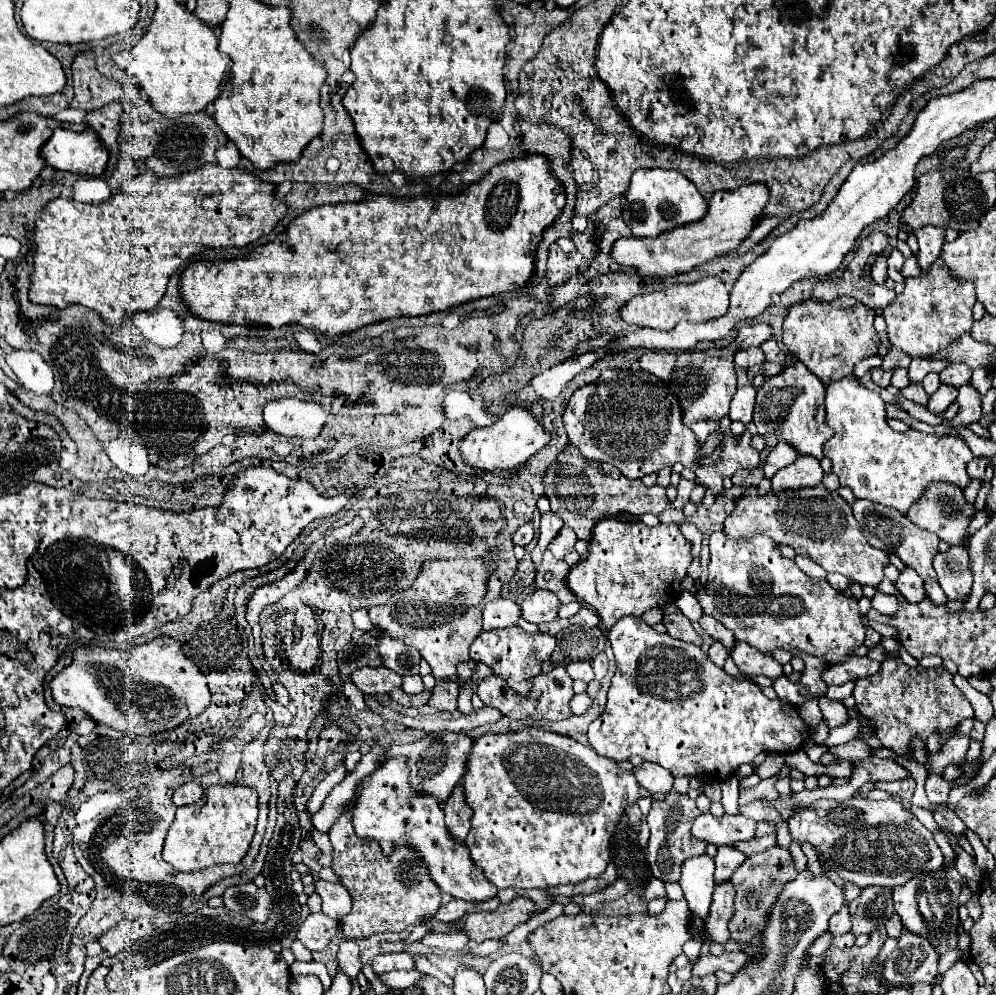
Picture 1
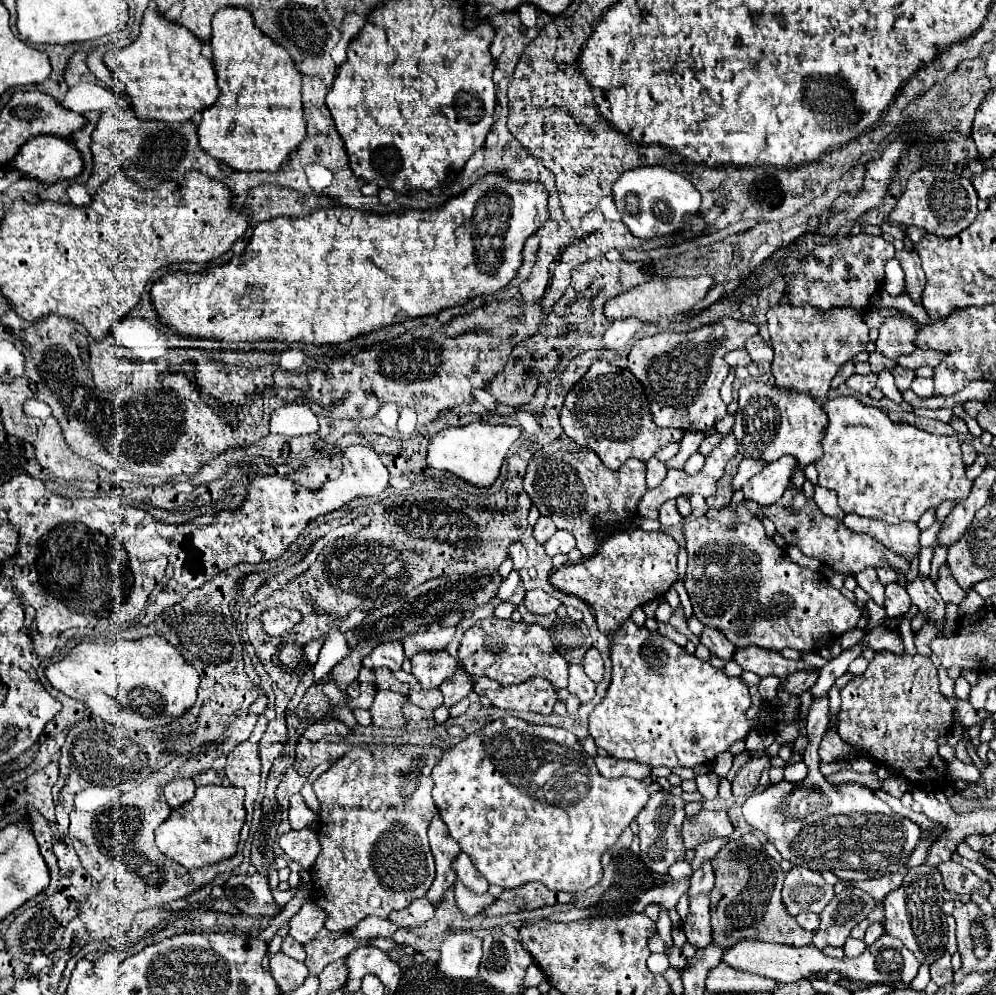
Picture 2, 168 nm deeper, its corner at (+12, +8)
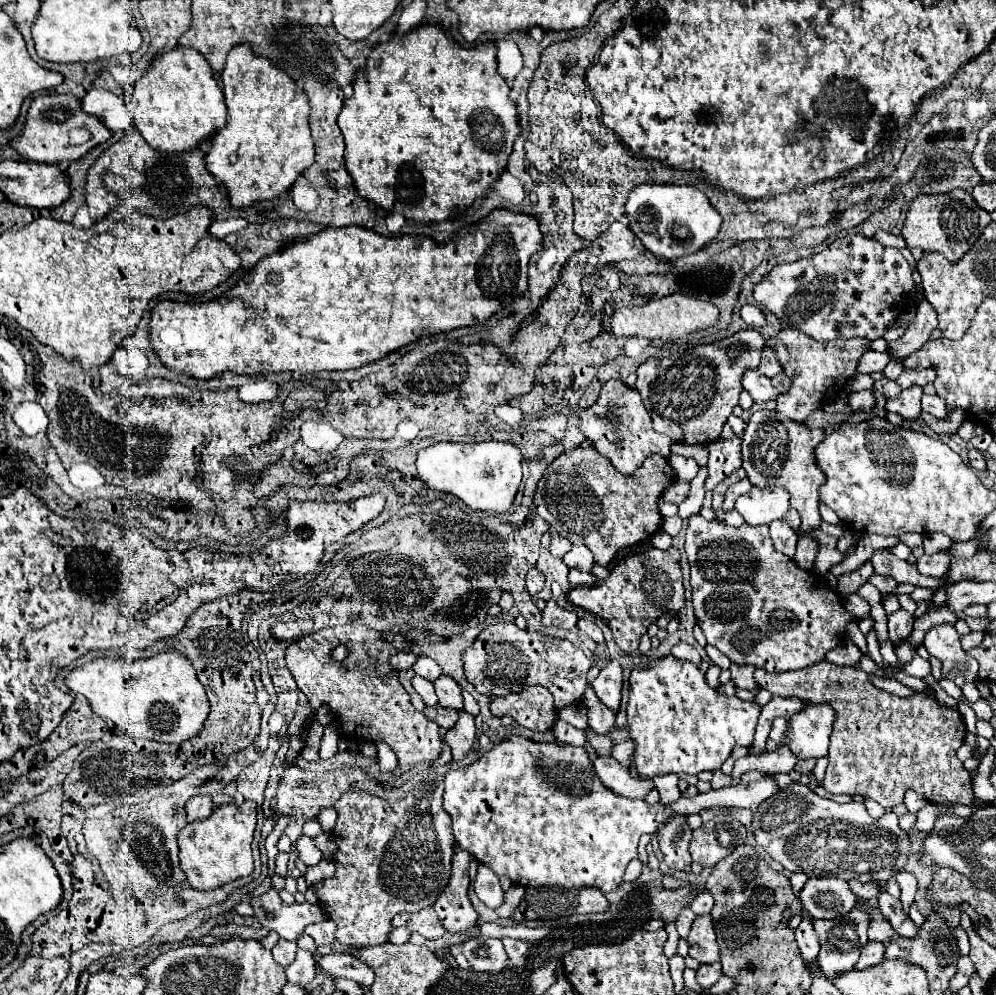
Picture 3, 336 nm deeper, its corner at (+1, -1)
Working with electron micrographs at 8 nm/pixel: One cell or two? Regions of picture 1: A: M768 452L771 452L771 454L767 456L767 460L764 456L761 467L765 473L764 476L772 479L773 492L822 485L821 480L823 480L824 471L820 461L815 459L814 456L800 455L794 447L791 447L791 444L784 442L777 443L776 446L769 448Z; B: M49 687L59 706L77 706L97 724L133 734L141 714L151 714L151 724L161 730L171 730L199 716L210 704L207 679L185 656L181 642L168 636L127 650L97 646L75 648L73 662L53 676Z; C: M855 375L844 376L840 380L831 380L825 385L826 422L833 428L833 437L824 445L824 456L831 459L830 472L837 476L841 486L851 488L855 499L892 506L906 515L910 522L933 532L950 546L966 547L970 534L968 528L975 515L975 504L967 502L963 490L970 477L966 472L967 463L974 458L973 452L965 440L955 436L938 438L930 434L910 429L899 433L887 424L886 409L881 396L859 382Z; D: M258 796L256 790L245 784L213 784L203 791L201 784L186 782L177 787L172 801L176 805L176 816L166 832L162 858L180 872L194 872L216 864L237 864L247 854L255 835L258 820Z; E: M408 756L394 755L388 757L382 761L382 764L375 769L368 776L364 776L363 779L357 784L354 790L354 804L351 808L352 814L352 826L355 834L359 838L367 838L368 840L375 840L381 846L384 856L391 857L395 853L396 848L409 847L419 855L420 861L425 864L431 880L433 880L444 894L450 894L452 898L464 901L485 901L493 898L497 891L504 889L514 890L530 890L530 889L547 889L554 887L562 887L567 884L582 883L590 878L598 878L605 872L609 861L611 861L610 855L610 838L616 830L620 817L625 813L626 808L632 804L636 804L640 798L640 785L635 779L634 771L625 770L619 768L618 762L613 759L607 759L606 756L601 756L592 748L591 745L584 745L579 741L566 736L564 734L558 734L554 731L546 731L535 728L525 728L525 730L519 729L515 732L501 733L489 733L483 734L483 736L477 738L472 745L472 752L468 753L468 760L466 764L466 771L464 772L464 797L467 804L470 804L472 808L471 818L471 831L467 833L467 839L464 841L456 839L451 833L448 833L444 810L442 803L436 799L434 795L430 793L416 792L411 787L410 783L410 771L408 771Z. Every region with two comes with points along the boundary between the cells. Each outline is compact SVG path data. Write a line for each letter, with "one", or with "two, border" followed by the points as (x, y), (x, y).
A: two, border (799, 454), (791, 463), (779, 469), (772, 478)
B: one
C: two, border (963, 489), (954, 483), (934, 480), (906, 511), (906, 514)
D: two, border (204, 792), (200, 798), (192, 803), (176, 807)
E: two, border (465, 841), (471, 860), (498, 890)

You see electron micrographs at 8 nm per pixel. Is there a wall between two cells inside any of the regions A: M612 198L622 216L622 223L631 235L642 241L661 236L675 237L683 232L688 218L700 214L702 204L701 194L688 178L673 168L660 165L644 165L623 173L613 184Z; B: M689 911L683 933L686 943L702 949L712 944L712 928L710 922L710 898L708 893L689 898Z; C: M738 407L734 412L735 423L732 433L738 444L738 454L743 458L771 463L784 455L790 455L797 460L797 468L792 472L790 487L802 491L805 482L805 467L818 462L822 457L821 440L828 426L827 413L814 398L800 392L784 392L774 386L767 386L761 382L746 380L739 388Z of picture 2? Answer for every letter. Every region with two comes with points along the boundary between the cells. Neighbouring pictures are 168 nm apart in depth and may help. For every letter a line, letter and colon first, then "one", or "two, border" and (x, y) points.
A: one
B: one
C: one

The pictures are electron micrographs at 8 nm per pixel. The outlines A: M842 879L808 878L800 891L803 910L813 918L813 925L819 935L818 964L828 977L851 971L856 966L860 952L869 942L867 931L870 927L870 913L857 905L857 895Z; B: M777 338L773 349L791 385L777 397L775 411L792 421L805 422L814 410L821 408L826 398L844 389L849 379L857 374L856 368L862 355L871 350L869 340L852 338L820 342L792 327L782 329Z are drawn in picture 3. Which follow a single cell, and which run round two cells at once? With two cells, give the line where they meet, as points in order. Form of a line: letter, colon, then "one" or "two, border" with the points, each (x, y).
A: two, border (857, 905), (839, 917), (814, 919)
B: one

